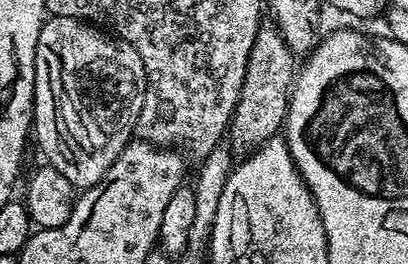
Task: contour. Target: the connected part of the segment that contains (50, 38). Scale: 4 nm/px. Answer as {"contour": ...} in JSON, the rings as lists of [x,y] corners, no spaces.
{"contour":[[[49,17],[42,24],[42,32],[38,32],[38,48],[36,49],[36,102],[32,106],[34,115],[34,142],[40,145],[40,150],[45,154],[47,165],[54,167],[77,191],[89,190],[94,184],[98,184],[104,178],[104,173],[118,160],[118,156],[129,142],[133,141],[136,121],[142,112],[142,100],[144,99],[144,89],[146,88],[146,72],[142,64],[142,56],[134,52],[134,48],[128,42],[121,42],[119,38],[95,25],[82,22],[78,18],[58,18]]]}

